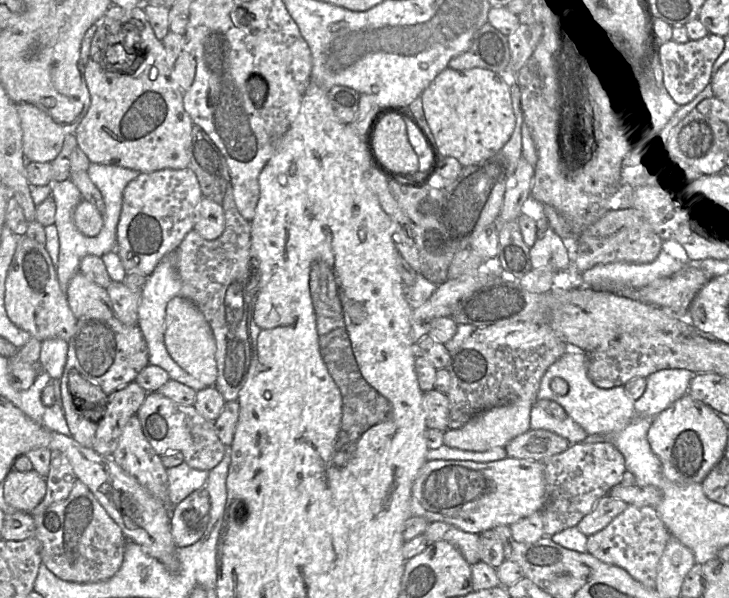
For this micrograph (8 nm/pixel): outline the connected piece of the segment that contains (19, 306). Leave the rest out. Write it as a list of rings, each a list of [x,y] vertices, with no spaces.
[[[25,235],[19,236],[7,271],[4,306],[10,321],[39,341],[46,339],[68,341],[74,333],[77,318],[70,310],[65,292],[60,288],[56,269],[45,245]]]

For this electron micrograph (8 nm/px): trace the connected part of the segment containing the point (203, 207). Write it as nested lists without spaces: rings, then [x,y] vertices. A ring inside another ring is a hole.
[[[202,197],[195,209],[193,229],[205,240],[214,240],[222,234],[224,225],[222,205]]]

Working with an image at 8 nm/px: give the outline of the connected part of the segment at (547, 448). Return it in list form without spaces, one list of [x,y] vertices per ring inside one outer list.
[[[530,429],[513,438],[504,448],[509,457],[545,462],[569,446],[566,438],[552,431]]]

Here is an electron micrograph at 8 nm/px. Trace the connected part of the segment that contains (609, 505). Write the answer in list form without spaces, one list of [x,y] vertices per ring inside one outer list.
[[[609,494],[601,497],[591,512],[578,523],[577,528],[586,536],[590,536],[605,528],[628,504]]]

